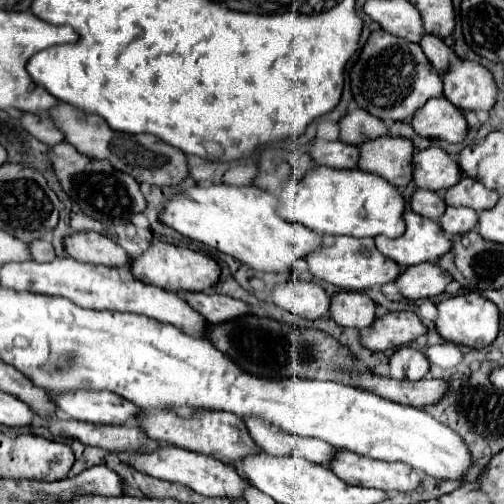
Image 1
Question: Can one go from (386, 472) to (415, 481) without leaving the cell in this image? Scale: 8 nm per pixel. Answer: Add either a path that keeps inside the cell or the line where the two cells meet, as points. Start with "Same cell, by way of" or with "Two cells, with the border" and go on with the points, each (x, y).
Same cell, by way of (405, 483)

